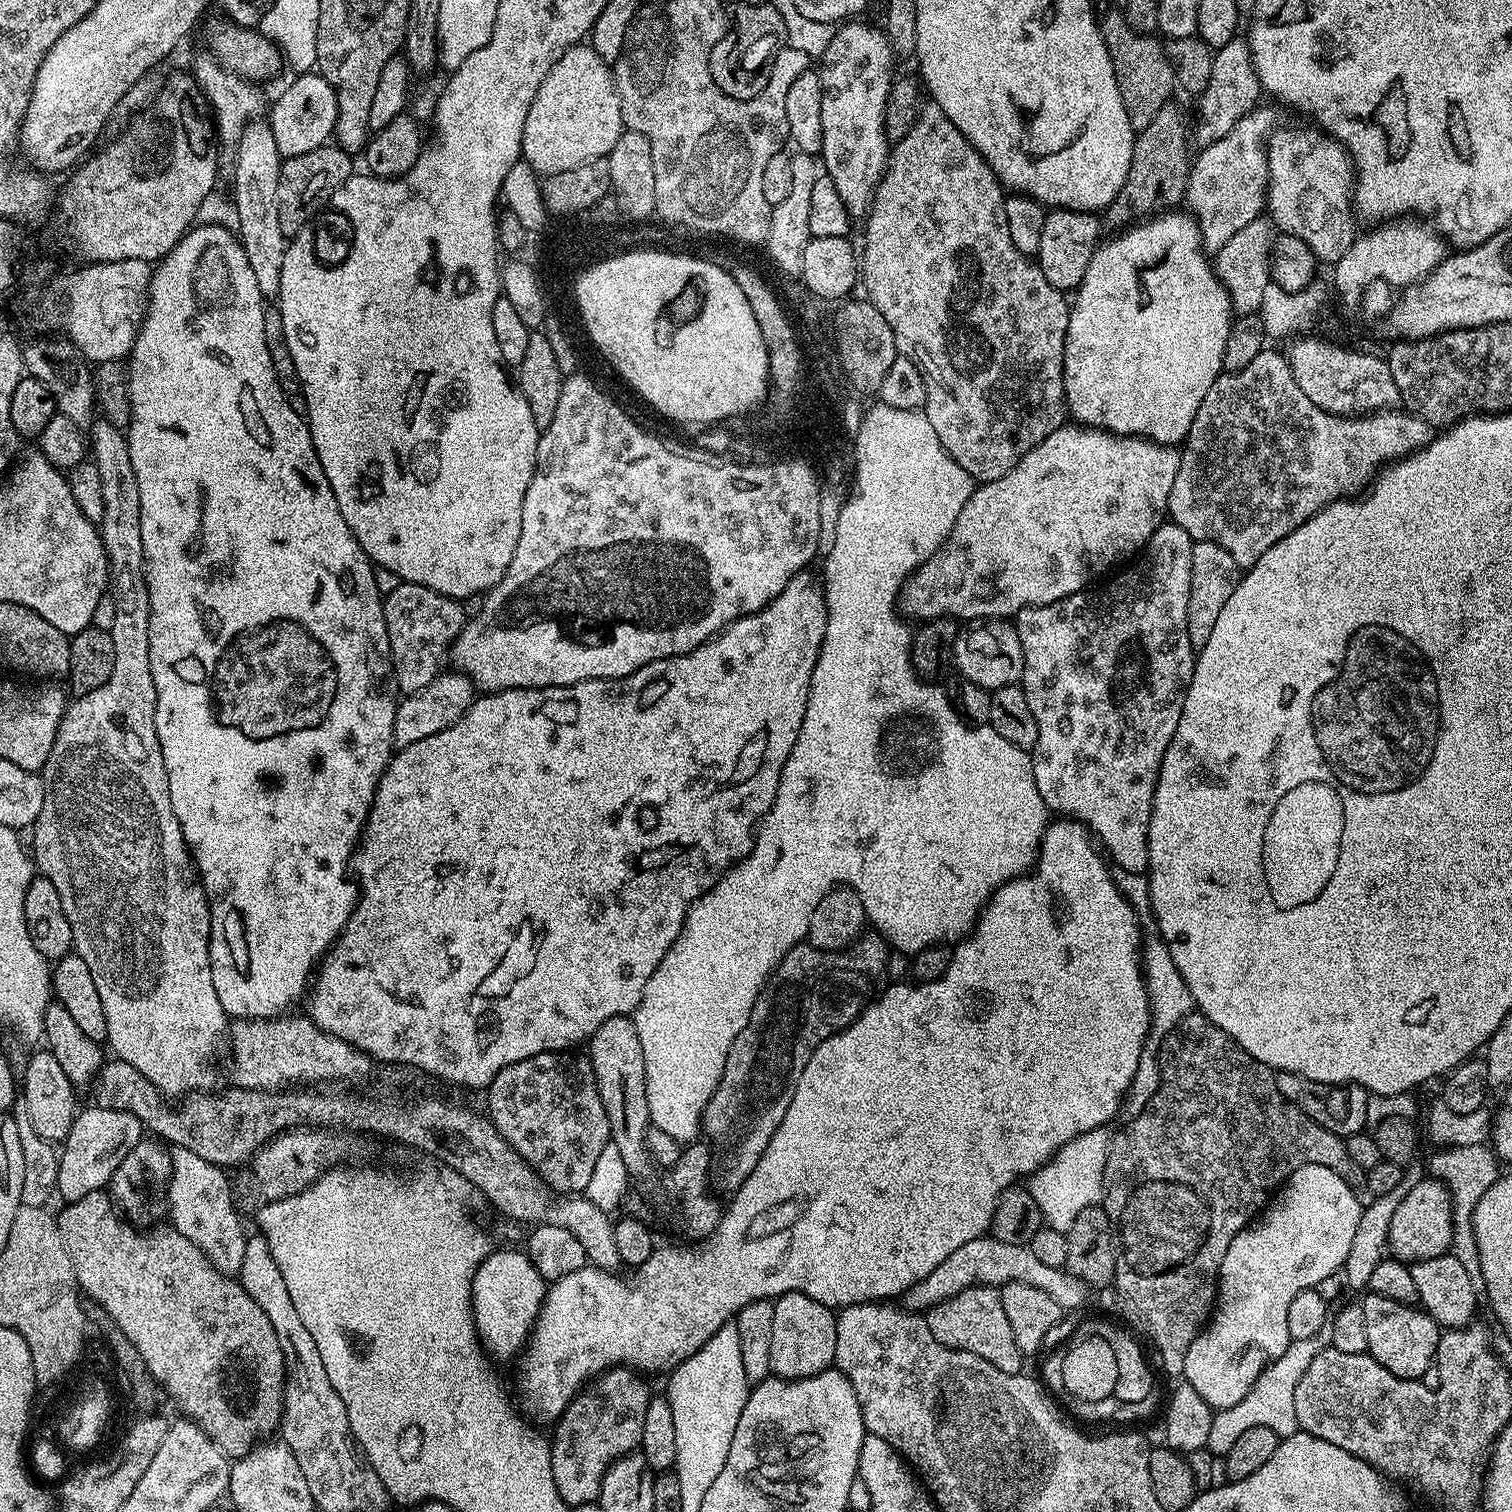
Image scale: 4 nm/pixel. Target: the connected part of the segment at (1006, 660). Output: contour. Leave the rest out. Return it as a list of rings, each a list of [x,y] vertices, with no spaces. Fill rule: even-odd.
[[[1004,618],[994,620],[981,620],[967,625],[968,628],[959,633],[956,637],[956,645],[952,647],[952,658],[954,668],[957,668],[959,675],[965,680],[974,682],[986,689],[1001,688],[1011,684],[1020,684],[1024,674],[1024,655],[1022,654],[1022,642],[1016,633],[1015,623]]]

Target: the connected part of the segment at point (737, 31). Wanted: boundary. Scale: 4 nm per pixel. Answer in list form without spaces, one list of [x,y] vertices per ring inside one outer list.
[[[764,2],[764,4],[736,4],[731,5],[730,8],[730,23],[728,25],[728,31],[714,46],[714,50],[710,54],[710,74],[714,78],[714,82],[717,86],[726,93],[728,96],[733,96],[735,100],[753,100],[763,88],[768,84],[768,71],[772,67],[772,61],[776,59],[776,56],[780,52],[781,48],[785,47],[788,42],[788,35],[786,34],[786,22],[782,22],[782,14],[778,14],[778,10],[770,2]]]

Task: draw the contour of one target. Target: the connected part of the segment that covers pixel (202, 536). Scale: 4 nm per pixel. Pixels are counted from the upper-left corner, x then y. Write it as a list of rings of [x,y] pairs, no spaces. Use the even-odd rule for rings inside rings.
[[[201,223],[201,224],[200,224],[200,225],[199,225],[199,226],[193,226],[193,227],[191,227],[191,228],[189,228],[189,229],[188,229],[188,233],[186,233],[186,235],[184,235],[184,236],[183,236],[183,238],[182,238],[182,239],[180,239],[180,240],[179,240],[179,241],[178,241],[178,243],[177,243],[177,244],[175,244],[175,245],[174,245],[174,246],[173,246],[173,247],[172,247],[172,248],[171,248],[171,249],[170,249],[170,251],[169,251],[169,252],[168,252],[168,255],[167,255],[167,256],[165,256],[165,257],[164,257],[164,259],[163,259],[163,260],[161,260],[161,261],[159,261],[159,263],[157,263],[157,264],[156,264],[156,265],[155,265],[155,268],[154,268],[154,271],[153,271],[153,272],[152,272],[152,273],[151,273],[151,276],[150,276],[150,279],[149,279],[149,282],[148,282],[148,290],[147,290],[147,293],[146,293],[146,311],[145,311],[145,312],[144,312],[144,313],[143,313],[143,316],[142,316],[142,319],[141,319],[141,320],[140,320],[140,321],[139,321],[139,324],[138,324],[138,327],[137,327],[137,330],[136,330],[136,340],[135,340],[135,341],[134,341],[134,343],[132,343],[132,350],[131,350],[131,352],[129,352],[129,353],[128,353],[128,355],[127,355],[127,357],[126,357],[126,371],[127,371],[127,374],[128,374],[128,401],[129,401],[129,402],[130,402],[130,414],[131,414],[131,415],[132,415],[132,418],[131,418],[131,420],[129,420],[129,421],[128,421],[128,426],[127,426],[127,429],[126,429],[126,435],[127,435],[127,437],[128,437],[128,449],[129,449],[129,450],[130,450],[130,466],[134,466],[134,478],[138,478],[138,502],[139,502],[139,503],[140,503],[140,525],[141,525],[141,526],[142,526],[142,550],[143,550],[143,551],[144,551],[144,577],[145,577],[145,578],[146,578],[146,579],[148,579],[148,593],[149,593],[149,594],[150,594],[150,634],[149,634],[149,635],[148,635],[148,637],[149,637],[149,638],[150,638],[150,674],[154,674],[154,690],[155,690],[155,691],[156,691],[156,733],[157,733],[157,734],[158,734],[158,742],[159,742],[159,743],[160,743],[160,749],[161,749],[161,750],[162,750],[162,758],[163,758],[163,759],[164,759],[164,765],[165,765],[165,766],[166,766],[166,778],[167,778],[167,779],[168,779],[168,785],[169,785],[169,786],[170,786],[170,806],[174,806],[174,814],[175,814],[175,815],[176,815],[176,817],[177,817],[177,818],[178,818],[178,822],[179,822],[179,823],[180,823],[180,825],[181,825],[181,826],[182,826],[182,834],[183,834],[183,835],[184,835],[184,840],[185,840],[185,842],[187,842],[187,844],[188,844],[188,851],[189,851],[189,852],[191,852],[191,853],[192,853],[192,863],[193,863],[193,864],[195,864],[195,865],[196,865],[196,870],[197,870],[197,873],[198,873],[198,875],[199,875],[199,878],[200,878],[200,882],[201,882],[201,884],[203,884],[203,885],[204,885],[204,892],[205,892],[205,893],[206,893],[206,894],[207,894],[207,896],[208,896],[208,909],[209,909],[209,910],[210,910],[210,918],[211,918],[211,919],[212,919],[212,938],[211,938],[211,940],[209,940],[209,942],[208,942],[208,949],[209,949],[209,950],[210,950],[210,962],[211,962],[211,963],[212,963],[212,977],[213,977],[213,978],[214,978],[214,990],[218,990],[218,1002],[222,1002],[222,1010],[223,1010],[223,1011],[224,1011],[224,1012],[225,1012],[225,1014],[227,1014],[227,1015],[228,1015],[228,1016],[229,1016],[229,1017],[232,1017],[232,1018],[280,1018],[280,1017],[283,1017],[283,1016],[284,1016],[284,1015],[285,1015],[285,1013],[287,1013],[287,1012],[284,1012],[284,1011],[286,1011],[286,1010],[287,1010],[287,1008],[288,1008],[288,1007],[290,1007],[290,1006],[291,1006],[291,1004],[292,1004],[292,1003],[294,1003],[294,1002],[295,1002],[295,1000],[296,1000],[296,999],[298,999],[298,998],[299,998],[299,996],[300,996],[300,995],[301,995],[301,996],[300,996],[300,999],[301,999],[301,997],[303,997],[303,996],[304,996],[304,995],[305,995],[305,992],[306,992],[306,989],[307,989],[307,988],[308,988],[308,987],[309,987],[309,984],[310,984],[310,981],[311,981],[311,980],[312,980],[312,979],[313,979],[313,976],[314,976],[314,969],[315,969],[315,968],[316,968],[316,967],[317,967],[317,965],[319,965],[319,963],[320,963],[320,961],[321,961],[321,960],[323,960],[323,958],[324,958],[324,953],[325,953],[325,952],[327,952],[327,951],[328,951],[328,949],[329,949],[329,948],[331,948],[331,947],[332,947],[332,945],[333,945],[333,944],[335,944],[335,943],[336,943],[336,940],[337,940],[337,939],[338,939],[338,938],[339,938],[339,937],[340,937],[340,932],[341,932],[341,931],[342,931],[342,929],[344,929],[344,927],[345,927],[345,926],[346,926],[346,922],[347,922],[347,921],[348,921],[348,919],[349,919],[349,918],[350,918],[350,917],[352,917],[352,912],[353,912],[353,910],[354,910],[354,909],[356,909],[356,897],[357,897],[357,895],[358,895],[358,888],[357,888],[357,885],[356,885],[356,884],[355,884],[355,883],[352,883],[352,882],[350,882],[350,880],[349,880],[349,884],[348,884],[348,880],[347,880],[347,878],[346,878],[346,877],[344,877],[344,871],[346,871],[346,870],[347,870],[347,871],[349,871],[349,868],[350,868],[350,861],[351,861],[351,859],[352,859],[352,854],[353,854],[353,852],[355,852],[355,851],[356,851],[356,845],[357,845],[357,844],[359,844],[359,843],[360,843],[360,833],[361,833],[361,832],[363,832],[363,831],[364,831],[364,823],[366,823],[366,821],[367,821],[367,820],[368,820],[368,811],[370,811],[370,810],[371,810],[371,809],[372,809],[372,799],[373,799],[373,798],[374,798],[374,794],[375,794],[375,793],[376,793],[376,787],[377,787],[377,786],[378,786],[378,782],[379,782],[379,781],[380,781],[380,779],[381,779],[381,778],[382,778],[382,774],[383,774],[383,773],[384,773],[384,771],[385,771],[385,770],[387,770],[387,769],[388,769],[388,761],[389,761],[389,760],[391,760],[391,759],[392,759],[392,757],[393,757],[393,755],[394,755],[394,745],[393,745],[393,743],[392,743],[392,735],[393,735],[393,734],[394,734],[394,722],[395,722],[395,721],[396,721],[396,705],[397,705],[397,703],[398,703],[398,689],[397,689],[397,686],[396,686],[396,682],[395,682],[395,679],[394,679],[394,677],[393,677],[393,675],[392,675],[392,655],[391,655],[391,654],[390,654],[390,638],[389,638],[389,637],[388,637],[388,635],[387,635],[387,634],[386,634],[386,618],[385,618],[385,617],[384,617],[384,602],[383,602],[383,599],[382,599],[382,597],[381,597],[381,594],[380,594],[380,591],[379,591],[379,590],[378,590],[378,586],[377,586],[377,585],[376,585],[376,583],[375,583],[375,582],[374,582],[374,565],[373,565],[373,563],[372,563],[372,561],[371,561],[371,560],[369,560],[369,558],[368,558],[368,555],[367,555],[367,554],[366,554],[366,553],[364,553],[364,551],[363,551],[363,550],[362,550],[362,546],[361,546],[361,545],[360,545],[360,543],[359,543],[359,542],[358,542],[358,538],[354,538],[354,534],[353,534],[353,533],[352,533],[352,531],[351,531],[351,530],[350,530],[350,526],[346,526],[346,518],[342,518],[342,510],[338,510],[338,498],[334,498],[334,490],[333,490],[333,489],[332,489],[332,487],[331,487],[331,486],[330,486],[330,482],[329,482],[329,481],[328,481],[328,479],[327,479],[327,478],[326,478],[326,470],[322,470],[322,462],[318,462],[318,454],[317,454],[317,453],[316,453],[316,451],[315,451],[315,450],[314,450],[314,442],[313,442],[313,441],[312,441],[312,435],[311,435],[311,434],[310,434],[310,430],[309,430],[309,429],[308,429],[308,422],[307,422],[307,419],[305,419],[305,417],[304,417],[304,416],[303,416],[303,415],[300,415],[300,414],[298,414],[298,413],[295,413],[295,412],[294,412],[294,409],[293,409],[293,407],[291,407],[291,406],[290,406],[290,404],[289,404],[289,402],[288,402],[288,401],[287,401],[287,399],[286,399],[286,397],[284,397],[284,391],[283,391],[283,390],[282,390],[282,386],[281,386],[281,385],[280,385],[280,383],[279,383],[279,382],[278,382],[278,378],[277,378],[277,377],[276,377],[276,375],[275,375],[275,374],[274,374],[274,362],[270,362],[270,350],[269,350],[269,349],[268,349],[268,347],[267,347],[267,346],[266,346],[266,330],[265,330],[265,329],[264,329],[264,310],[265,310],[265,307],[266,307],[266,297],[264,297],[264,295],[262,295],[262,293],[260,293],[260,291],[259,291],[259,290],[258,290],[258,281],[257,281],[257,280],[255,280],[255,278],[254,278],[254,270],[250,270],[250,262],[249,262],[249,261],[248,261],[248,259],[247,259],[247,258],[246,258],[246,250],[245,250],[245,249],[244,249],[244,248],[243,248],[243,246],[241,246],[241,244],[240,244],[240,238],[239,238],[239,235],[237,235],[237,233],[236,233],[236,232],[235,232],[235,231],[233,231],[233,229],[232,229],[232,228],[231,228],[231,227],[229,227],[229,228],[230,228],[230,229],[228,229],[228,228],[223,228],[223,226],[222,226],[222,225],[220,225],[220,224],[204,224],[204,225],[202,225],[202,224],[203,224],[203,223]]]

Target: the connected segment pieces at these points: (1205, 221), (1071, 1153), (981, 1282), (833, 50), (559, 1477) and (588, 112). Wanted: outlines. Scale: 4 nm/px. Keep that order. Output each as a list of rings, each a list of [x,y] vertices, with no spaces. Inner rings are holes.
[[[1257,106],[1246,113],[1226,138],[1218,138],[1218,142],[1199,149],[1191,161],[1183,203],[1188,204],[1187,211],[1196,221],[1205,253],[1222,250],[1242,226],[1254,222],[1265,211],[1268,195],[1266,141],[1277,124],[1275,110],[1264,107]]]
[[[1107,1127],[1095,1128],[1066,1142],[1047,1164],[1032,1173],[1026,1187],[1034,1202],[1038,1202],[1038,1210],[1042,1210],[1047,1227],[1067,1234],[1082,1210],[1095,1208],[1103,1201],[1104,1171],[1110,1143],[1108,1131]]]
[[[985,1234],[974,1238],[974,1242],[966,1242],[966,1246],[958,1246],[958,1250],[954,1250],[942,1266],[930,1270],[922,1282],[914,1282],[914,1286],[905,1290],[902,1304],[909,1312],[924,1314],[928,1309],[954,1298],[954,1294],[962,1294],[962,1290],[967,1288],[1000,1288],[1010,1282],[1022,1282],[1026,1286],[1034,1286],[1034,1290],[1042,1290],[1042,1294],[1050,1294],[1062,1310],[1082,1307],[1090,1295],[1090,1289],[1083,1280],[1064,1268],[1046,1266],[1034,1255],[1031,1246],[1002,1242]]]
[[[844,22],[833,31],[830,46],[826,46],[823,56],[818,60],[818,71],[822,82],[822,157],[823,171],[838,186],[842,202],[846,202],[848,213],[860,218],[872,206],[876,197],[876,187],[884,176],[888,164],[890,141],[884,132],[884,111],[888,95],[892,89],[894,55],[883,27],[870,28],[860,22]]]
[[[626,1367],[601,1372],[568,1403],[560,1419],[555,1421],[556,1433],[550,1436],[550,1466],[554,1486],[569,1506],[599,1501],[602,1478],[619,1456],[626,1456],[640,1447],[642,1422],[646,1422],[646,1406],[650,1391],[639,1371]]]
[[[581,42],[553,63],[550,74],[546,74],[542,86],[538,86],[538,94],[526,114],[522,156],[537,174],[553,176],[562,170],[574,170],[574,166],[582,166],[582,162],[605,159],[623,131],[622,106],[616,93],[613,69],[609,61],[598,58],[592,47]]]

